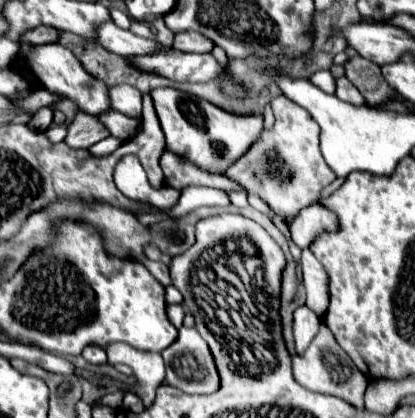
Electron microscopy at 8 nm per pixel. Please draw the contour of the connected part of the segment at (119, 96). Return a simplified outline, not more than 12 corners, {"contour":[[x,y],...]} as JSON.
{"contour":[[120,84],[110,88],[114,110],[142,116],[142,92]]}

